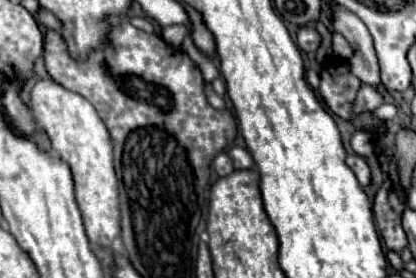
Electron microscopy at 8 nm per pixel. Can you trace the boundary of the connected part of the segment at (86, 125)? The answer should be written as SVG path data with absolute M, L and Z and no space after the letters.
M42 79L34 85L30 93L30 109L38 127L48 133L52 151L72 169L76 203L82 211L82 221L90 243L110 247L120 235L120 205L118 179L112 165L112 141L108 129L104 129L104 121L98 117L96 109L92 109L92 103L88 103L78 93L56 85L52 79Z

